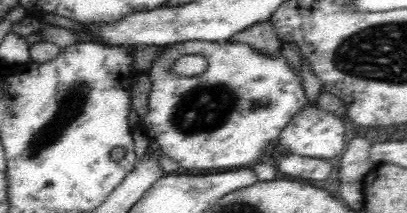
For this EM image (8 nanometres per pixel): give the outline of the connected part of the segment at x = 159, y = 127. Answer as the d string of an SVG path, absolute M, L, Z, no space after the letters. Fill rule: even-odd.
M188 41L188 43L176 43L170 49L164 47L164 53L158 55L148 71L148 79L150 79L150 101L148 101L148 113L144 117L140 117L140 129L148 135L150 141L156 141L160 145L160 149L164 151L164 155L168 155L174 163L180 165L180 169L232 169L232 167L246 167L250 165L254 159L258 159L270 145L272 139L276 139L282 129L290 123L290 119L300 113L300 109L308 103L308 91L304 89L304 77L296 75L290 67L288 67L288 57L286 55L262 55L256 49L252 49L252 45L246 43L210 43L210 41ZM180 57L202 57L208 61L208 67L204 73L196 75L196 77L186 77L186 75L174 75L172 67Z

